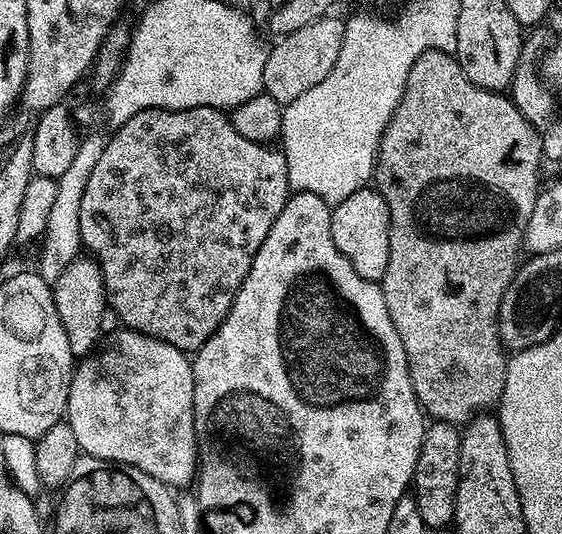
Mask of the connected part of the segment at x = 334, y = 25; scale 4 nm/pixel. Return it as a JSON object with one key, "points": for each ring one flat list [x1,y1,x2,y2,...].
{"points":[[336,20,321,21,318,25,307,26,293,37,288,37,283,45,274,42,268,48,265,59,263,87,267,94,281,106,288,105,297,95,305,95,309,87,317,87,329,71,333,71,333,60,343,42,344,24]]}

